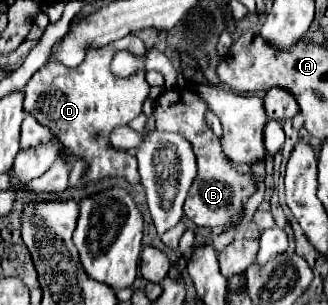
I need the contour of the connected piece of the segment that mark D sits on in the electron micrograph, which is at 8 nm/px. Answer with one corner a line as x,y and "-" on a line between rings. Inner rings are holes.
129,34
109,46
87,50
85,62
69,70
61,62
47,62
37,70
37,78
31,78
25,86
25,112
33,114
41,126
49,128
59,142
75,158
85,160
89,166
83,174
83,184
95,184
105,178
123,178
129,184
139,184
137,158
127,150
117,150
109,144
109,134
117,126
125,126
141,114
143,102
149,96
149,84
145,80
145,70
137,70
129,78
117,78
109,70
109,62
117,50
129,50
137,58
145,58
145,44
-
99,134
99,138
95,138

